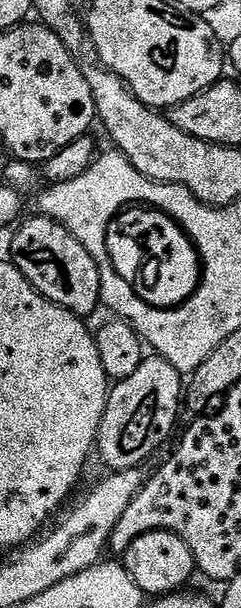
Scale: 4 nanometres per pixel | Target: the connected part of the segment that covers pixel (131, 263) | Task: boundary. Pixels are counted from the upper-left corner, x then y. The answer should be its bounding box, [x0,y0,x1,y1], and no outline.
[103,198,207,312]

